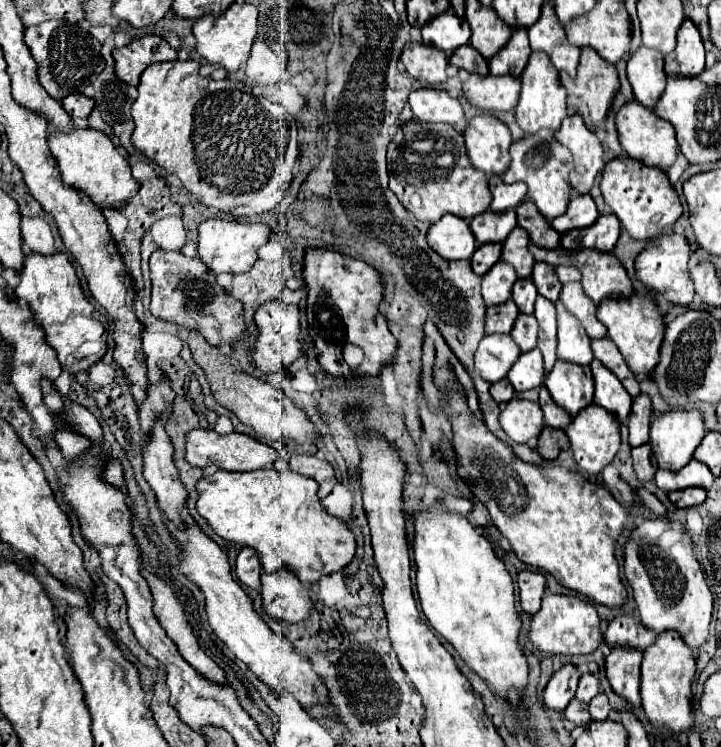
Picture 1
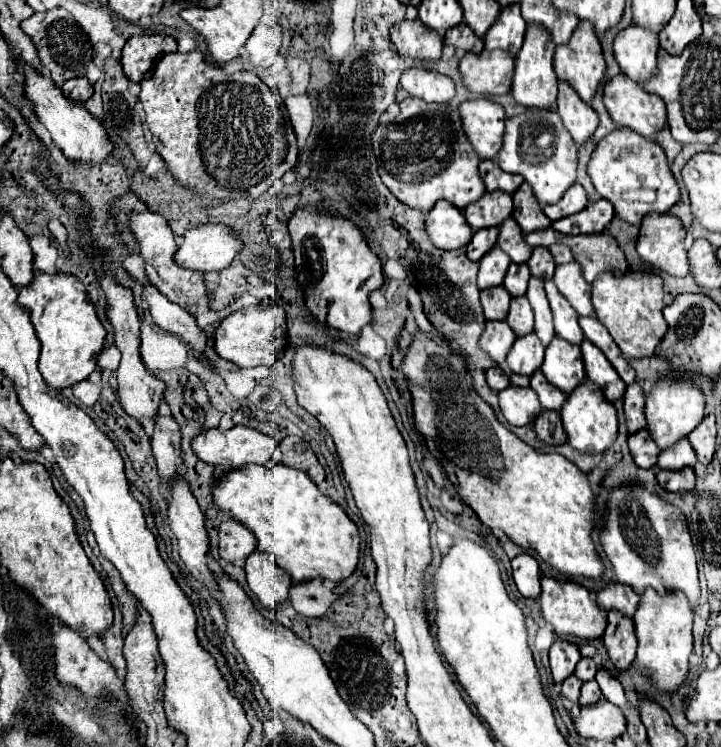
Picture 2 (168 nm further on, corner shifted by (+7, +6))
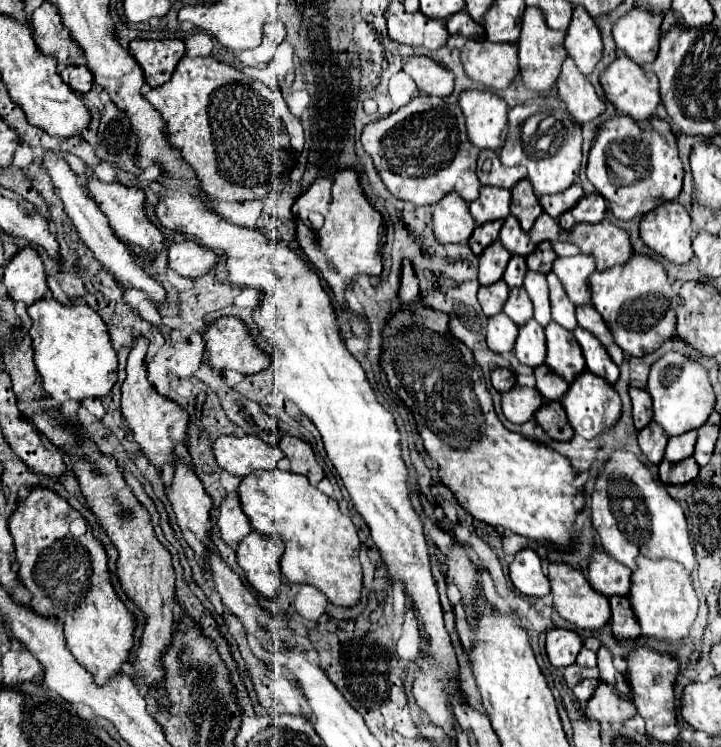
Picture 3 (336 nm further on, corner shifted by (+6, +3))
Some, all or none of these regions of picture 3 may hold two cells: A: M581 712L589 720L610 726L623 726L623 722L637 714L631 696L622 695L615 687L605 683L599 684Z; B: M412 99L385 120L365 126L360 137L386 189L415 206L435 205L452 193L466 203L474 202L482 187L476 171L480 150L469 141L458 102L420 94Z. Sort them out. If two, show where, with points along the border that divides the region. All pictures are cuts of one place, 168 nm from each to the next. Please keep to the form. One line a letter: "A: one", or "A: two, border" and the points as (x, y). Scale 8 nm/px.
A: one
B: one

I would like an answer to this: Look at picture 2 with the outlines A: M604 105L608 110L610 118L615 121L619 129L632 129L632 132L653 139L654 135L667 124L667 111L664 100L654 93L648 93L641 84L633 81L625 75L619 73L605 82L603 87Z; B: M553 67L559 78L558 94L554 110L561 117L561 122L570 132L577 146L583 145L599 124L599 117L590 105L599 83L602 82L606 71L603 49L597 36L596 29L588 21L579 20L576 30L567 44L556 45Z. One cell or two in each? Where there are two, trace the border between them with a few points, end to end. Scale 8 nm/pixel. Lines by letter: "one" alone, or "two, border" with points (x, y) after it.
A: one
B: two, border (559, 80), (565, 80), (581, 98), (589, 102)

